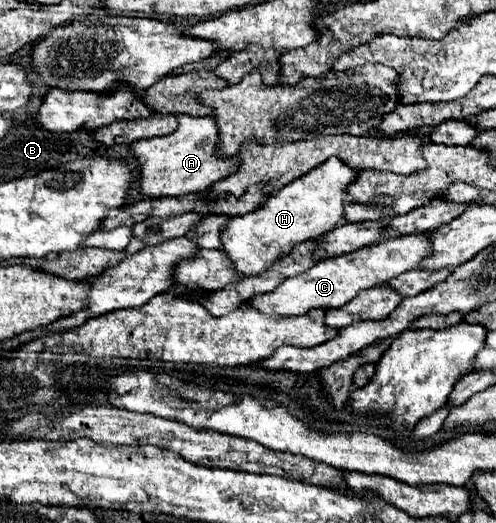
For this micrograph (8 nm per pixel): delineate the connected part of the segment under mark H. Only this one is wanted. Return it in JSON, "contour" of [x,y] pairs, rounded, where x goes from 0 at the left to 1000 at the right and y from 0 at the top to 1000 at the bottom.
{"contour":[[[665,302],[649,317],[633,321],[629,329],[613,333],[613,340],[597,340],[597,348],[585,348],[581,356],[565,359],[560,367],[544,371],[532,390],[524,390],[512,405],[492,409],[492,413],[472,413],[464,417],[460,428],[448,436],[448,478],[460,486],[460,493],[472,505],[472,516],[484,528],[508,528],[508,524],[528,524],[548,501],[556,501],[565,489],[581,486],[597,467],[633,459],[661,440],[677,436],[690,424],[690,386],[706,386],[706,375],[698,367],[698,356],[722,337],[722,325],[698,317],[681,302]]]}

